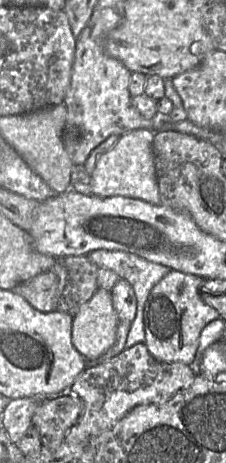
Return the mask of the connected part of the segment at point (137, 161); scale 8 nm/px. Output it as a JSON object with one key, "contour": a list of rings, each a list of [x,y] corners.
{"contour":[[[136,129],[119,137],[118,141],[97,162],[89,177],[91,194],[102,197],[124,196],[153,205],[161,203],[152,143],[155,132]]]}

